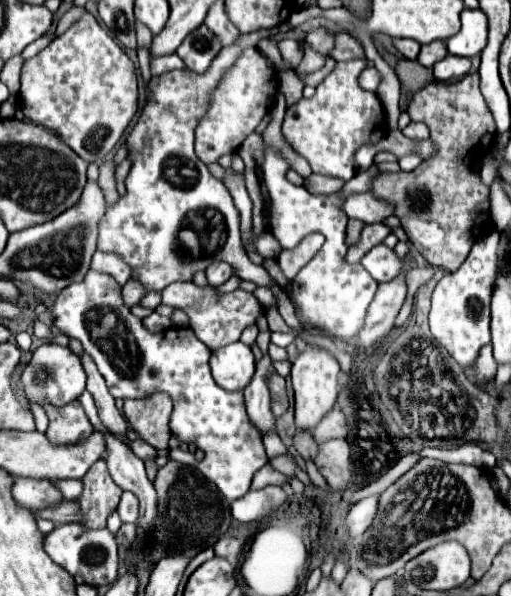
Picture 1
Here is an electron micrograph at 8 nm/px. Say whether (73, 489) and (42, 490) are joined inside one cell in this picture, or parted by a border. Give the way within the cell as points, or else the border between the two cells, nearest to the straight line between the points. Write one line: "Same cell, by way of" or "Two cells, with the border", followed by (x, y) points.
Two cells, with the border (54, 482), (54, 485), (56, 485), (56, 487), (58, 487), (58, 489), (60, 489), (60, 491), (62, 492), (63, 500)

